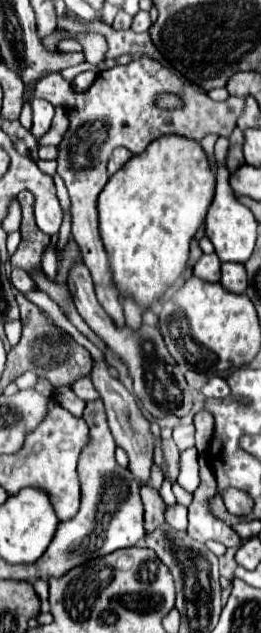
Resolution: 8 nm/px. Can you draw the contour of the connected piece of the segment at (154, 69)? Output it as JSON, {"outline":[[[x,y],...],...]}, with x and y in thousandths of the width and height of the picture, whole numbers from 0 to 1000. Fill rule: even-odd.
{"outline":[[[536,90],[506,96],[498,103],[467,103],[467,106],[437,106],[437,109],[375,115],[368,128],[330,147],[284,147],[272,131],[253,128],[230,115],[192,115],[138,131],[130,150],[192,160],[199,166],[230,166],[261,175],[268,201],[222,229],[230,232],[222,276],[245,283],[253,299],[268,305],[268,318],[276,318],[268,321],[276,374],[299,384],[322,415],[352,431],[383,482],[429,501],[437,513],[475,517],[467,479],[421,441],[414,409],[383,381],[375,336],[368,336],[375,305],[414,289],[406,258],[421,251],[429,235],[490,232],[521,245],[521,242],[544,242],[582,223],[628,213],[697,213],[736,223],[774,223],[805,210],[874,216],[889,204],[904,201],[912,182],[927,179],[935,156],[874,153],[851,163],[812,160],[789,144],[705,134],[667,115],[651,115],[636,106],[621,106],[605,96],[575,90]],[[628,144],[674,147],[682,153],[697,153],[705,169],[659,172],[659,175],[598,169],[598,153],[605,147],[628,147]]]}

